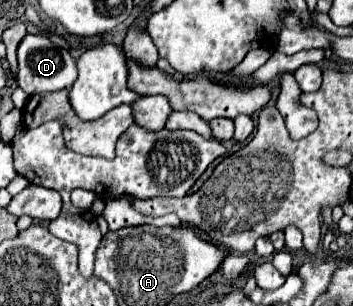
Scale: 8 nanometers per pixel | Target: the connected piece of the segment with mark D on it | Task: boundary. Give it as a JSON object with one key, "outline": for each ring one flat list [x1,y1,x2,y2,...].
{"outline":[[28,33,22,43,18,45,18,85,28,93,44,93,44,91,58,91,66,89,76,81,76,63,64,47,54,45,48,37]]}

